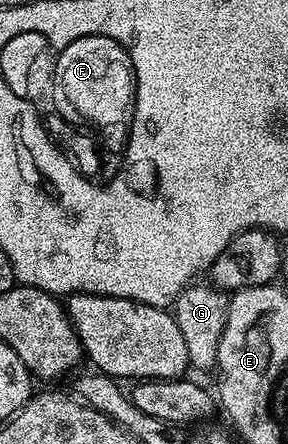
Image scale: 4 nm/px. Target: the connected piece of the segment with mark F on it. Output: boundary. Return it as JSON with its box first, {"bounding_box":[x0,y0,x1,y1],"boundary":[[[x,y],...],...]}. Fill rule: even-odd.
{"bounding_box":[54,33,140,189],"boundary":[[[108,33],[108,39],[74,43],[60,59],[54,91],[54,111],[58,119],[76,131],[76,139],[86,149],[108,149],[108,189],[128,169],[136,113],[140,113],[140,69],[136,69],[136,57],[132,57],[132,49],[127,47],[112,33]]]}

